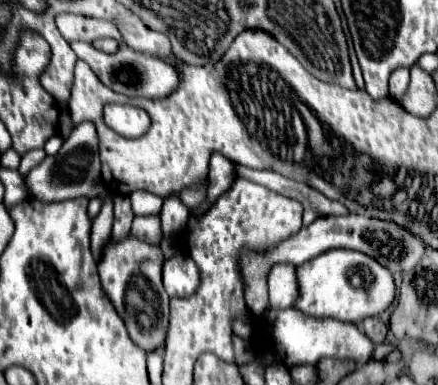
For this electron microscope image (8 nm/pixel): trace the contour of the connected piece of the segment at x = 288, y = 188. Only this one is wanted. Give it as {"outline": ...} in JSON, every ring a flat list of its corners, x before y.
{"outline":[[235,163,235,173,243,179,249,179,249,181,255,181,259,185,265,185,267,189,275,191,275,193,281,193,285,197,291,197,295,201,301,201,303,205,303,217,302,224,307,227,313,223,319,217,325,217,325,215,347,215,349,211,345,209,345,205,325,197,321,191,301,183,301,181,293,181,289,177,283,177,281,173,273,173,273,171,263,171,263,169,249,169,249,167,243,167,243,165,237,165]]}

